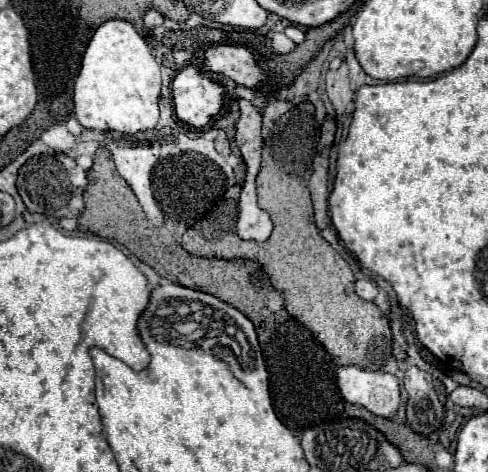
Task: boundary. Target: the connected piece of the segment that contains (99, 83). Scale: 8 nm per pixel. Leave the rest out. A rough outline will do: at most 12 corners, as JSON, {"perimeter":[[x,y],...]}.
{"perimeter":[[129,21],[91,37],[75,117],[135,135],[159,121],[159,65]]}

